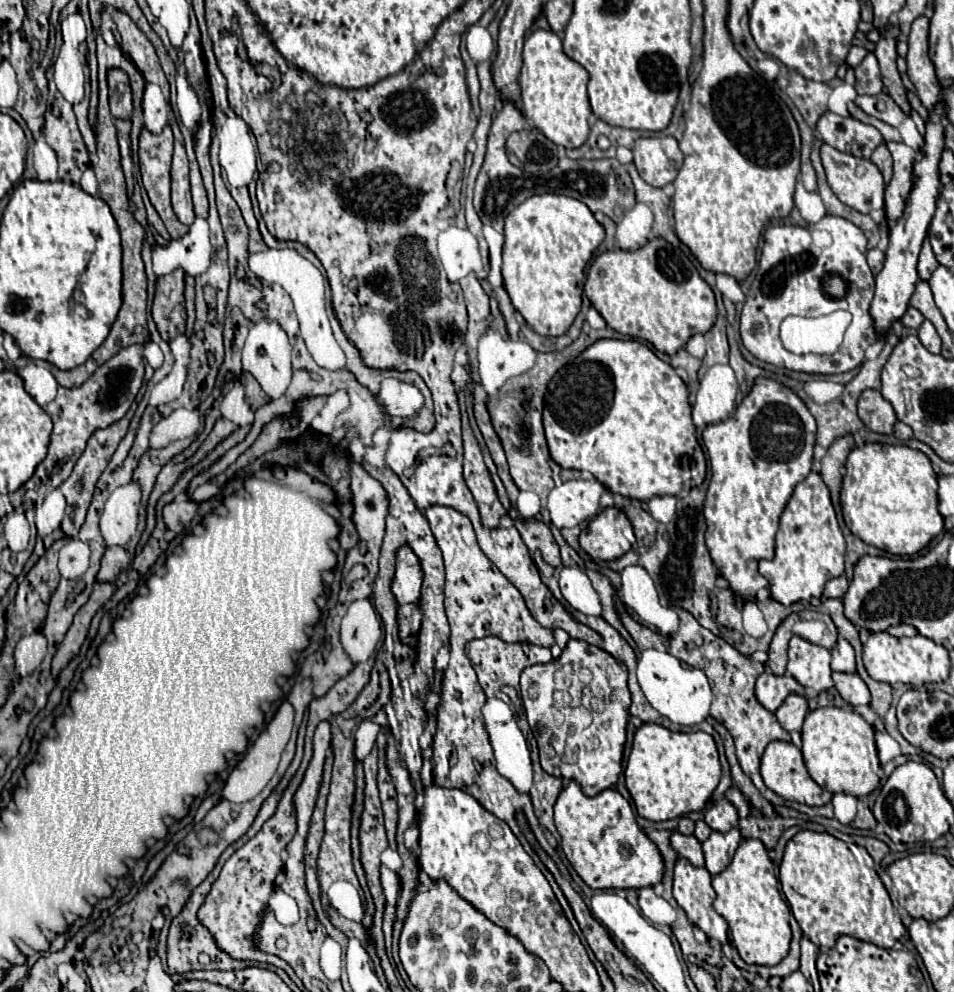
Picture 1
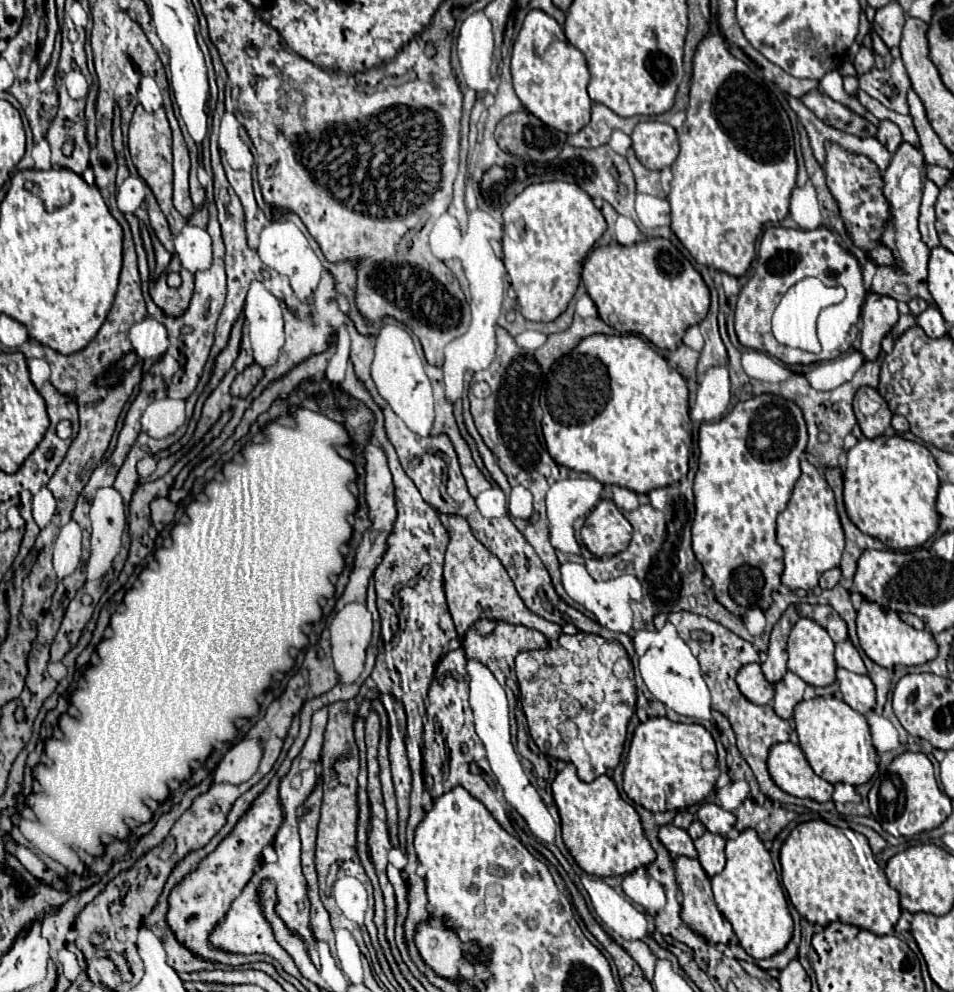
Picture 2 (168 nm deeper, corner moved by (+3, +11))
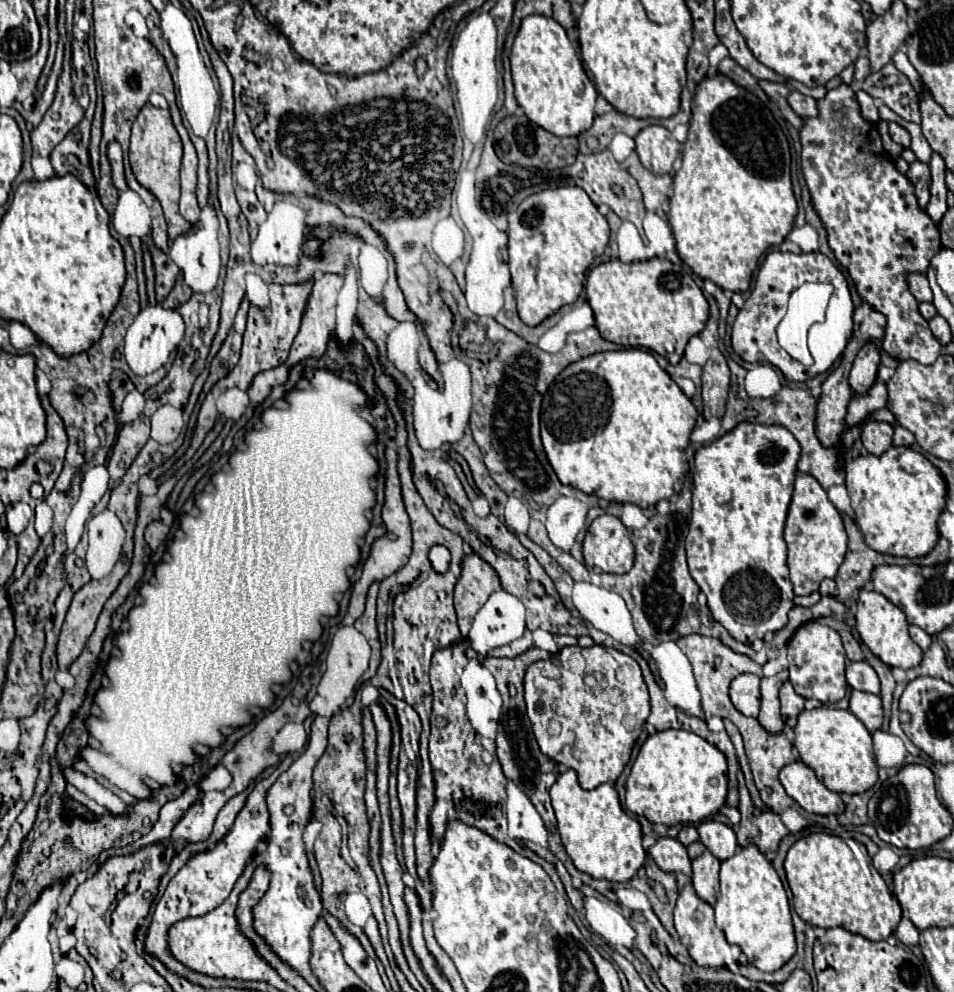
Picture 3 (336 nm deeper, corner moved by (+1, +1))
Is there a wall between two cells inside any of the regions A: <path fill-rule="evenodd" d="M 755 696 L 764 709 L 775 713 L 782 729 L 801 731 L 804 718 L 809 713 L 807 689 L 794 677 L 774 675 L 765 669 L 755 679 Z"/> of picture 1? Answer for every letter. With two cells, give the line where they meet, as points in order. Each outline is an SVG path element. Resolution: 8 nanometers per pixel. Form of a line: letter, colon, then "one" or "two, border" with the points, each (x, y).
A: two, border (805, 696), (792, 692), (775, 709), (775, 712)

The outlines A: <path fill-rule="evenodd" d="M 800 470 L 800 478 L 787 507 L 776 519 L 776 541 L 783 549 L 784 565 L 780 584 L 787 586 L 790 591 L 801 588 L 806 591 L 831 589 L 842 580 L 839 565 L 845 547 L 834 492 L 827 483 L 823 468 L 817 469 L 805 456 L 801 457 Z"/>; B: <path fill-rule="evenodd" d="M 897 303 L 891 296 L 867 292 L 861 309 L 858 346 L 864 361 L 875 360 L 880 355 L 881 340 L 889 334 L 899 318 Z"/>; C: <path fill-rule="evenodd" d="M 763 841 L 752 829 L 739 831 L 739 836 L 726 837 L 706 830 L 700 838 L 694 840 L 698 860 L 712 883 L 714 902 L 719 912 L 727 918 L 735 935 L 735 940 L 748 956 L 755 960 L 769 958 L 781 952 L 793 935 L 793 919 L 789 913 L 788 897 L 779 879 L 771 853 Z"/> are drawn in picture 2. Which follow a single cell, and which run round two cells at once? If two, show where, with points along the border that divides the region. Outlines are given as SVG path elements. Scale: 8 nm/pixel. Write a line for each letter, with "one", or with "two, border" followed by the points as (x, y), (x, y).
A: two, border (838, 567), (827, 569), (819, 577), (818, 587)
B: one
C: two, border (729, 838), (724, 846), (725, 863), (722, 870), (710, 879)

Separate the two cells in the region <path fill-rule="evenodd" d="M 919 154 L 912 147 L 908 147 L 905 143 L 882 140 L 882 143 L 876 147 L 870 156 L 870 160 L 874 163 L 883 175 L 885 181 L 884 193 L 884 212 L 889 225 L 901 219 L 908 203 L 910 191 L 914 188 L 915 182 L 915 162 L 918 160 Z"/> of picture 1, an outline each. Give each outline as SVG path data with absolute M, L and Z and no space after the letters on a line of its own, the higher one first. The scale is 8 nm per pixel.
M882 140L869 159L880 169L885 184L889 183L893 175L893 157L888 150L886 140Z
M887 142L893 157L893 175L885 184L884 212L889 225L901 219L908 203L910 191L914 188L915 162L919 154L905 143Z

